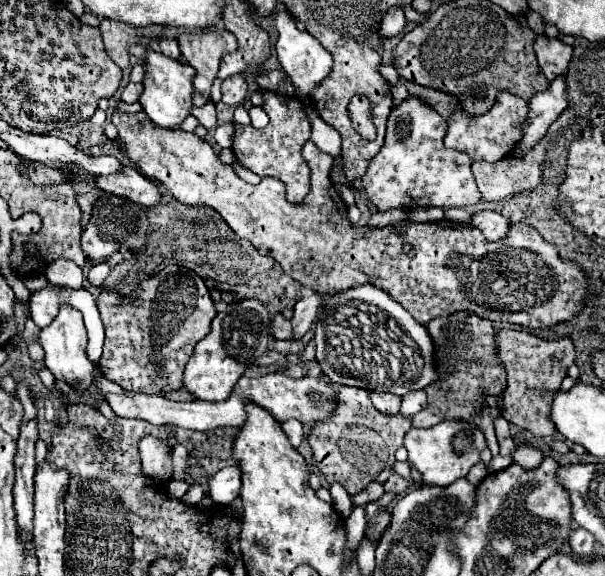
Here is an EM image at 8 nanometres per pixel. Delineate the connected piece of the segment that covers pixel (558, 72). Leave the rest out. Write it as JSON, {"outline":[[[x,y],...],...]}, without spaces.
{"outline":[[[538,36],[534,42],[534,52],[538,56],[538,62],[540,62],[548,82],[552,82],[554,78],[564,76],[568,72],[568,64],[572,58],[572,46],[560,42],[558,38]]]}

